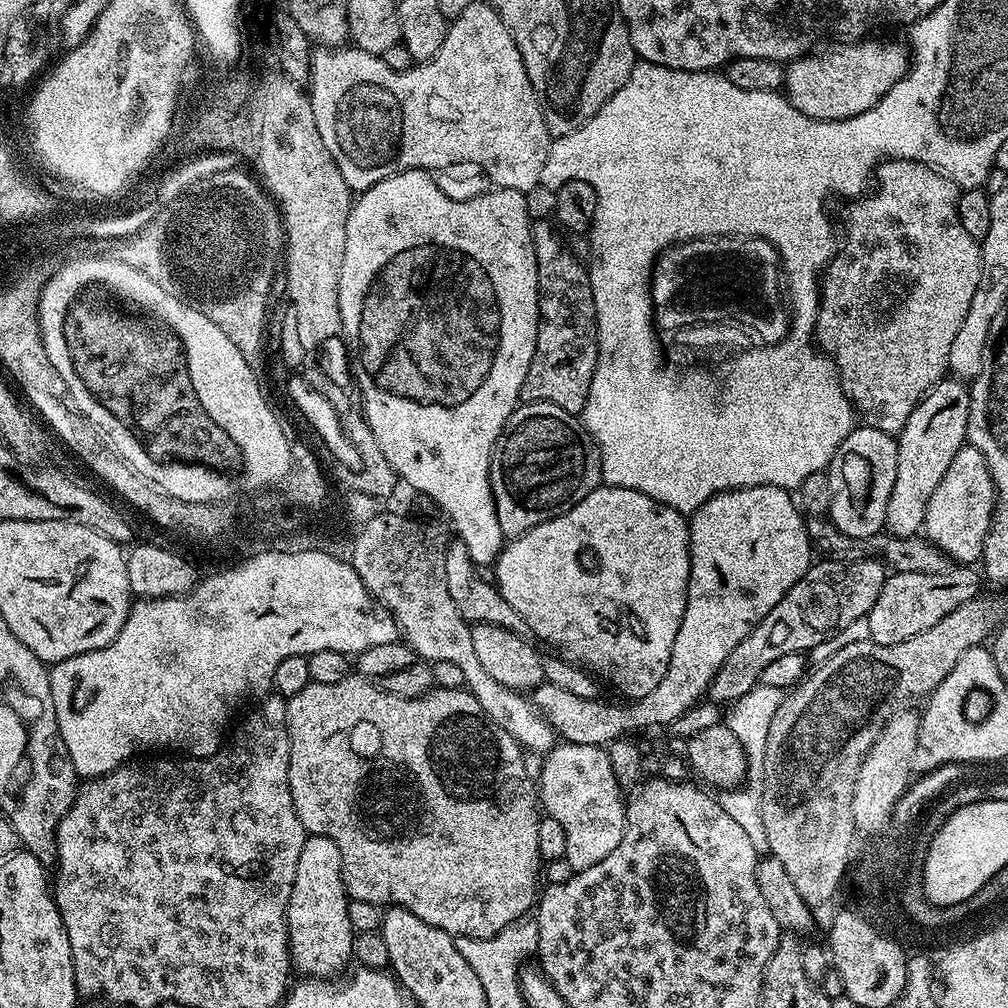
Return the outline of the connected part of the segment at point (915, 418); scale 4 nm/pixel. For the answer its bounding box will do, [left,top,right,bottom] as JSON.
[884,378,971,538]

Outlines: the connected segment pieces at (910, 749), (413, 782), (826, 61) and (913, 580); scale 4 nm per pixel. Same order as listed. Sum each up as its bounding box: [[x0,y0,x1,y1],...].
[[854,711,920,834],[286,674,542,938],[783,38,910,120],[866,566,982,646]]

